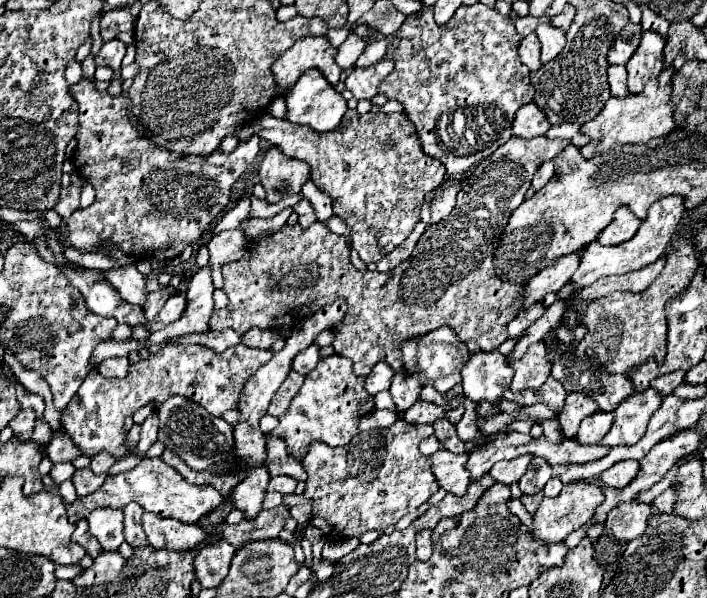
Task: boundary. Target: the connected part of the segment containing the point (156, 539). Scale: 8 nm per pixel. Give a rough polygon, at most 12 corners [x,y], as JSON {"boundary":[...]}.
{"boundary":[[144,514],[144,532],[156,550],[188,552],[208,540],[200,524]]}

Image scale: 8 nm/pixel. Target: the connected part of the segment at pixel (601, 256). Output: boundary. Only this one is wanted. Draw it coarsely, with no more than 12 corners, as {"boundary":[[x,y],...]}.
{"boundary":[[684,198],[654,202],[634,238],[590,242],[576,286],[652,264],[670,242]]}

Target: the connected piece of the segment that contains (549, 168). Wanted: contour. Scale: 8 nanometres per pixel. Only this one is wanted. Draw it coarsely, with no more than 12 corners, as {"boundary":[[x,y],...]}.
{"boundary":[[544,162],[534,174],[532,188],[540,190],[554,176],[554,162]]}

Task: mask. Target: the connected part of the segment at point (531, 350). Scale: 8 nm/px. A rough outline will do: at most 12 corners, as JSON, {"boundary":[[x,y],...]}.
{"boundary":[[544,342],[510,364],[512,392],[540,388],[548,374]]}

